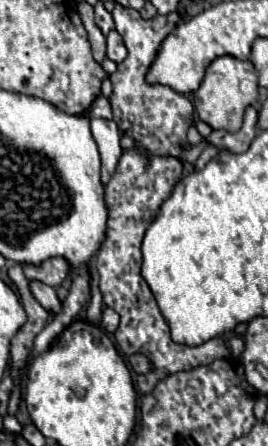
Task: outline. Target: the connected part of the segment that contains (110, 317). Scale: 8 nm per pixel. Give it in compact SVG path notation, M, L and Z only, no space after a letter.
M106 306L106 308L102 310L102 318L100 318L100 324L102 324L102 328L104 328L106 332L116 332L116 328L118 328L118 322L120 322L118 314Z

